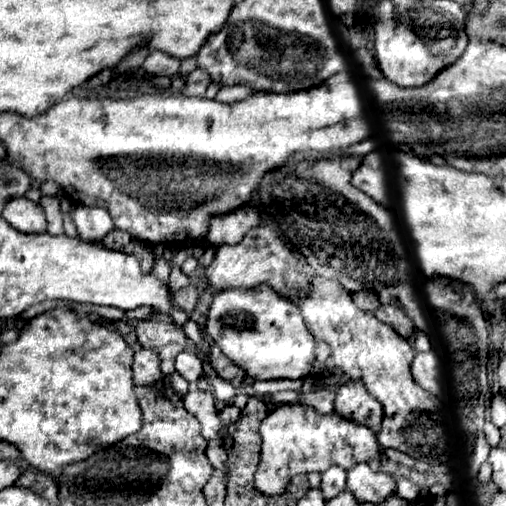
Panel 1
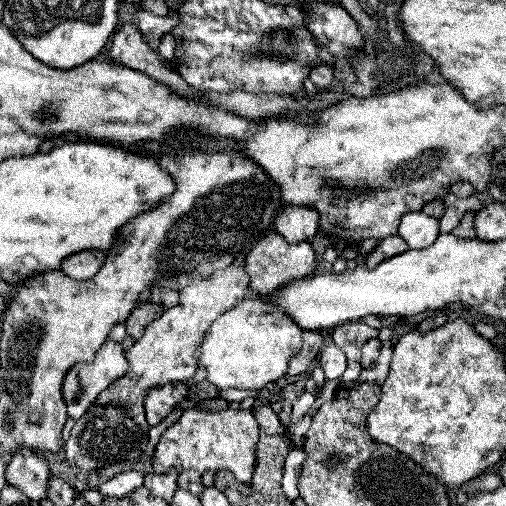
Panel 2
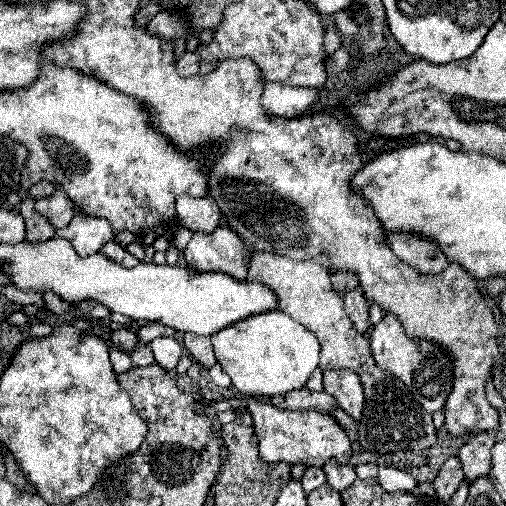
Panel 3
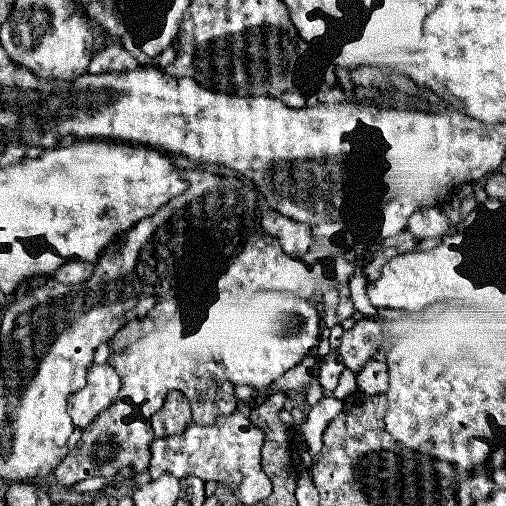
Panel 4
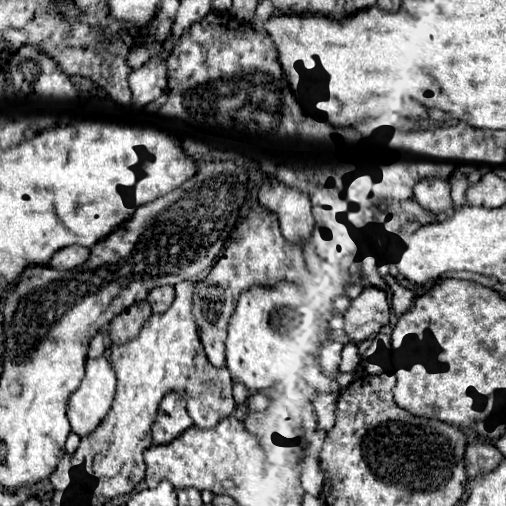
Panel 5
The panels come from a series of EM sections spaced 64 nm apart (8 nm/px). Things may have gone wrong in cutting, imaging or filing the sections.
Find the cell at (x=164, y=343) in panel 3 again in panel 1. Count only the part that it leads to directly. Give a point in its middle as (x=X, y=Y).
(x=187, y=364)

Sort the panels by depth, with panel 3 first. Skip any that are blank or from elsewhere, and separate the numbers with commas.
3, 2, 1, 4, 5

